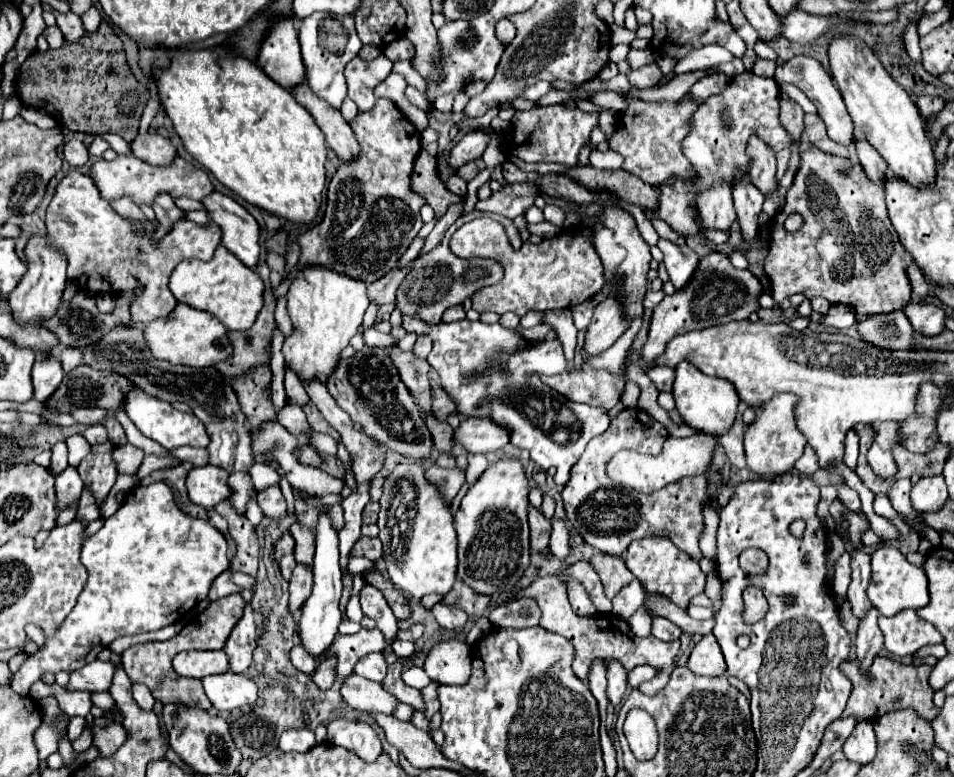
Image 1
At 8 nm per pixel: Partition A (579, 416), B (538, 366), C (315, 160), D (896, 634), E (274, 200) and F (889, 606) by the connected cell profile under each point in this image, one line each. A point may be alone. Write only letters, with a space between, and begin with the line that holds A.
A B
C E
D
F

